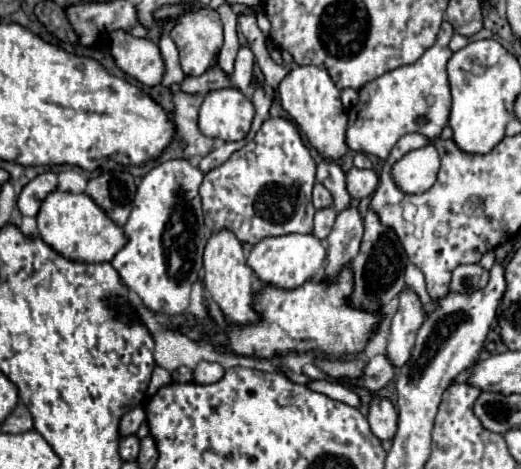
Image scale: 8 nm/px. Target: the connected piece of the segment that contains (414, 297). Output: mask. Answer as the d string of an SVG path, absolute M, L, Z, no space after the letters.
M406 286L406 290L400 292L400 304L392 318L392 332L386 348L386 354L394 366L402 366L410 358L416 332L422 326L422 322L424 322L422 302L418 294L410 286Z

